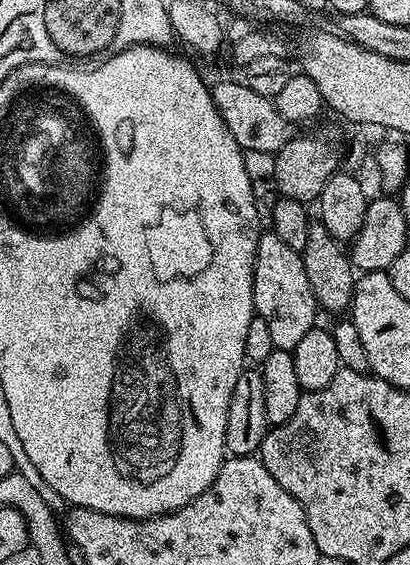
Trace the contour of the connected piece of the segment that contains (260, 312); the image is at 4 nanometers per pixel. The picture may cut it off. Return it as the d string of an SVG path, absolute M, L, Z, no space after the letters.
M272 230L262 231L257 237L257 253L253 263L253 311L259 319L267 322L274 349L283 352L292 352L295 346L299 346L303 334L310 332L318 323L319 305L311 290L311 281L307 279L303 258L300 252L291 250L291 246L285 245Z

